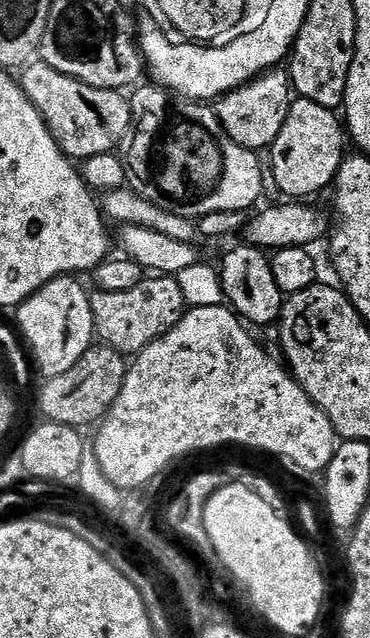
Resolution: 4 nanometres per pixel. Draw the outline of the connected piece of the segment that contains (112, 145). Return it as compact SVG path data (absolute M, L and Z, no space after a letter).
M40 60L26 65L20 71L19 81L23 92L31 104L35 104L51 136L55 136L59 148L67 157L84 160L111 154L125 137L130 137L129 129L133 126L135 115L130 99L122 91L91 88L91 84L83 84Z

